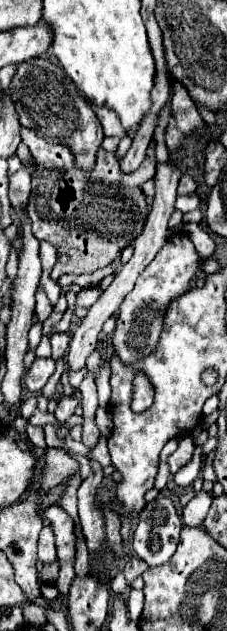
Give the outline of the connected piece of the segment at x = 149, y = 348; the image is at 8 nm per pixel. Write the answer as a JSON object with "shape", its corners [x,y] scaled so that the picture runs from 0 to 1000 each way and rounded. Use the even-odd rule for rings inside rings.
{"shape":[[[793,366],[793,369],[767,369],[722,385],[722,391],[696,398],[678,414],[626,429],[626,436],[599,445],[599,455],[555,468],[555,474],[537,477],[520,490],[529,496],[511,509],[511,525],[493,528],[502,556],[546,578],[573,578],[608,569],[643,569],[678,556],[678,550],[696,547],[705,528],[722,521],[722,502],[731,502],[740,483],[793,468],[811,468],[819,461],[837,461],[846,445],[890,423],[890,414],[899,410],[872,404],[828,369]],[[811,372],[819,372],[819,385],[811,385]]]}

